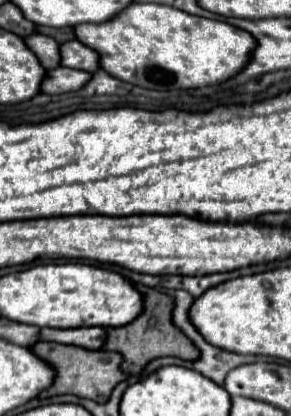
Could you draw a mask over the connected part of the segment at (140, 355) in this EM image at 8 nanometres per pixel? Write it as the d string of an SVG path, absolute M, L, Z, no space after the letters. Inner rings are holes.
M137 285L137 289L143 293L145 297L145 311L129 325L123 327L115 327L115 329L107 329L107 343L103 349L107 351L117 351L123 355L123 371L137 375L145 369L145 365L157 357L179 357L185 361L197 361L199 359L199 349L183 335L183 331L173 323L171 313L175 309L175 301L171 295L161 293L157 289L145 287L145 285Z

